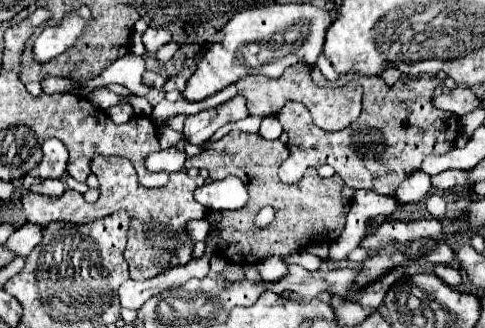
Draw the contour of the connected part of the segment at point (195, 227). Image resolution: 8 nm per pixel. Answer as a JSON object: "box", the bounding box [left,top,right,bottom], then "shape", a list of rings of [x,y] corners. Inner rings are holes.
{"box":[186,219,204,241],"shape":[[[204,219],[190,221],[188,227],[186,227],[186,231],[192,237],[192,241],[204,241]]]}

